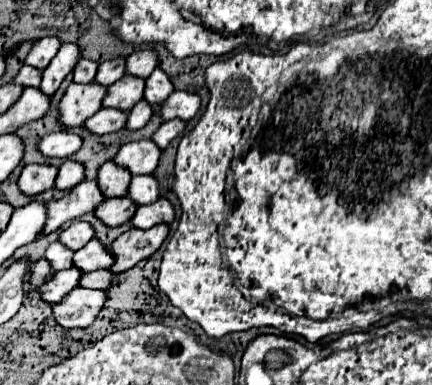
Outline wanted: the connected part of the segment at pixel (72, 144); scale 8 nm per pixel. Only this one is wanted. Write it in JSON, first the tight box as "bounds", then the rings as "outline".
{"bounds":[36,130,82,158],"outline":[[[60,130],[60,132],[52,132],[52,134],[46,134],[44,138],[40,138],[36,144],[36,150],[48,158],[68,158],[80,146],[82,146],[80,136],[76,136],[68,130]]]}

